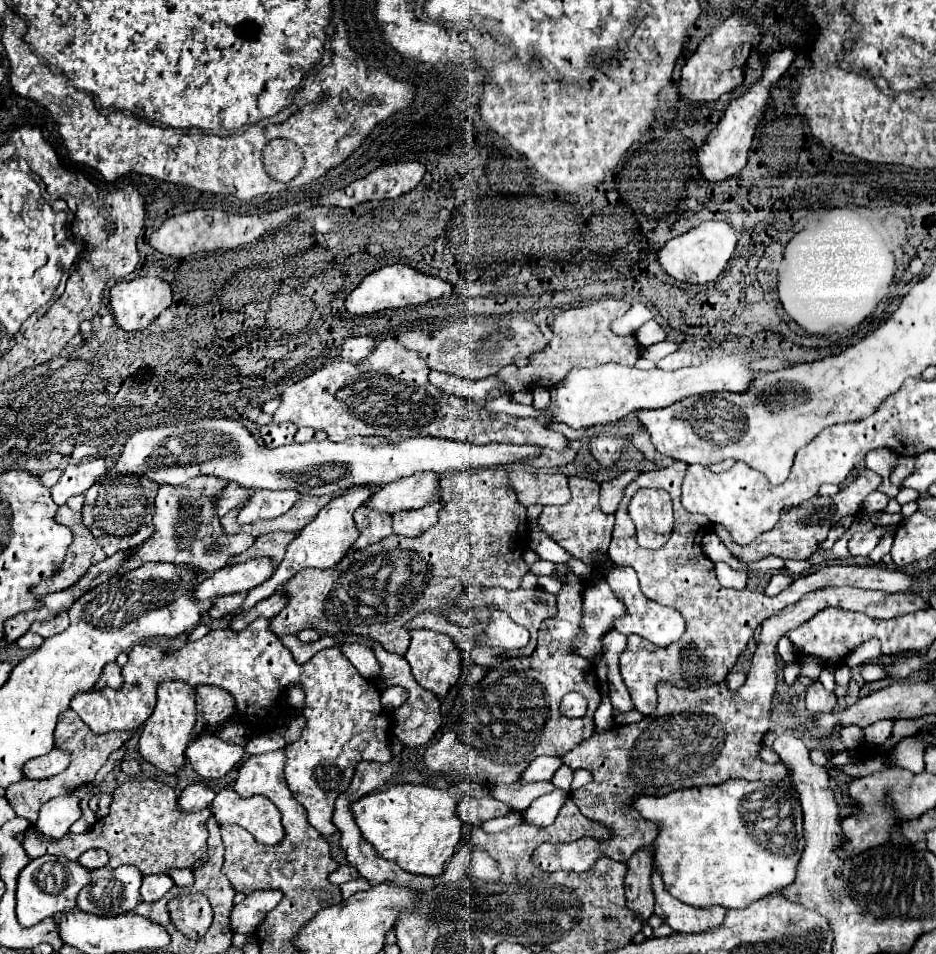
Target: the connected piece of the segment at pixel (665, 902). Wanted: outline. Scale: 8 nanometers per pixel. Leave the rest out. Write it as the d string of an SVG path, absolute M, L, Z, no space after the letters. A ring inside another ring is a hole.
M653 871L651 887L655 893L655 915L659 915L673 931L705 933L705 931L721 927L723 917L727 913L723 907L699 909L699 907L691 907L691 905L677 901L675 897L669 895L669 891L665 891L659 871Z

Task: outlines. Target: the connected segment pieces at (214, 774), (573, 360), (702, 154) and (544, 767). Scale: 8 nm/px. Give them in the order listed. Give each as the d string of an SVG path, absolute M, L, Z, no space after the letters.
M203 733L189 745L187 759L203 779L219 779L239 763L243 753L243 745L223 743L213 733Z
M601 299L585 307L571 307L567 311L561 311L555 317L553 323L553 339L547 343L547 347L541 353L535 353L529 359L529 365L519 369L515 365L503 367L497 375L503 379L513 393L517 391L531 391L535 385L553 387L559 383L573 367L595 367L603 363L621 363L621 365L635 365L635 361L641 355L641 349L635 341L635 337L619 337L611 333L609 323L617 317L621 317L631 305L621 299Z
M783 47L781 51L767 55L767 69L763 71L761 81L755 83L745 95L731 101L725 115L717 123L717 127L707 135L705 143L697 149L697 169L699 169L703 179L719 183L719 181L725 181L729 177L735 177L745 167L751 139L755 135L757 125L763 121L763 111L765 111L767 101L769 101L769 89L771 89L771 85L775 85L785 75L785 71L793 63L793 59L795 59L795 51L789 47Z
M537 757L521 775L519 783L535 783L535 781L551 781L555 771L563 765L561 757Z

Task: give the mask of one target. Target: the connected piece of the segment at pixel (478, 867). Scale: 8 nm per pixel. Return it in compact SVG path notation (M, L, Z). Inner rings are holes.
M475 851L471 855L471 873L483 881L497 881L501 875L495 859L491 859L485 851Z

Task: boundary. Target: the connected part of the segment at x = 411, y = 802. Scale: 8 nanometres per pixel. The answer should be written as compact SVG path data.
M469 780L462 781L454 786L443 787L443 789L439 789L439 787L429 787L429 785L393 785L393 787L389 787L389 789L385 789L385 791L377 791L377 793L369 793L369 795L365 795L365 797L361 797L359 801L355 801L353 805L351 805L351 811L353 811L353 815L355 815L355 823L359 825L359 831L361 831L361 835L363 835L363 839L367 841L367 843L371 843L373 845L373 849L383 857L383 859L389 859L389 861L395 861L403 871L407 871L407 873L413 873L413 875L429 875L429 877L437 877L437 875L441 875L443 871L445 871L445 863L451 859L451 855L455 853L455 847L459 845L459 841L461 841L461 821L459 821L459 817L457 817L457 801L459 801L459 797L463 797L464 795L473 795L473 797L481 798L489 794L489 789L485 785L479 785L473 783Z

